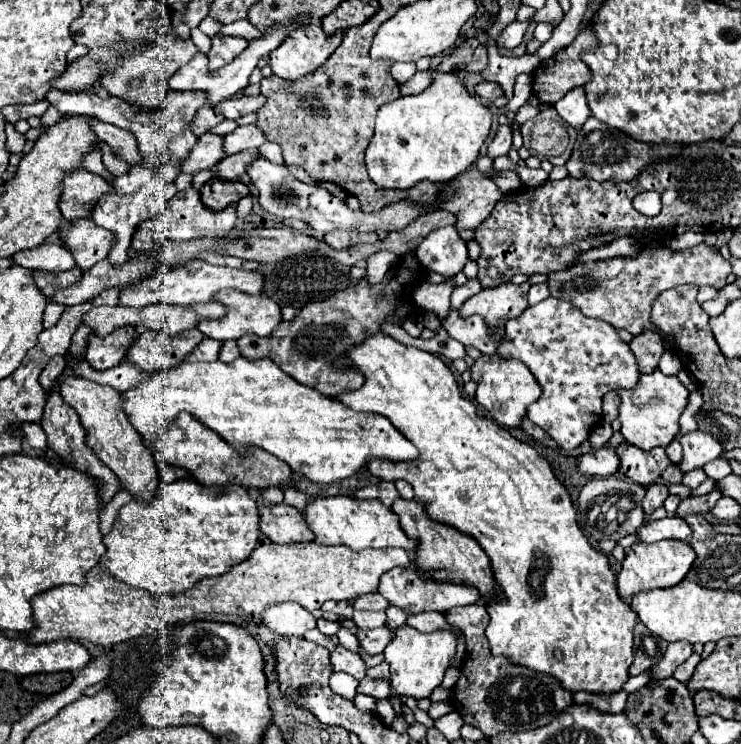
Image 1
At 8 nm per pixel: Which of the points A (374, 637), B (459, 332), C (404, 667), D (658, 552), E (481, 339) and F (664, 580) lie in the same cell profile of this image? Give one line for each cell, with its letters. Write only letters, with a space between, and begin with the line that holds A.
A
B E
C
D F

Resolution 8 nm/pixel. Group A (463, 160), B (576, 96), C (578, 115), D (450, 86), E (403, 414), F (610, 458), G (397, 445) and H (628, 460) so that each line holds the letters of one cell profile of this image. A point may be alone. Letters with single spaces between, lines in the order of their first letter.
A D
B C
E
F
G
H

